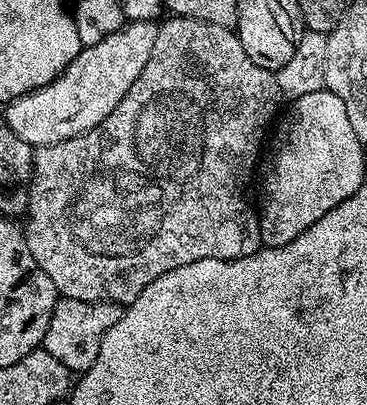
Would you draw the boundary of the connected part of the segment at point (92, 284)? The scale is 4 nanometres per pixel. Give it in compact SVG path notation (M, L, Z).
M166 18L158 25L158 37L154 39L154 48L150 51L150 60L146 60L146 68L142 68L138 80L130 84L130 92L118 100L118 108L114 108L106 120L102 120L93 130L70 140L35 147L30 167L32 183L26 186L28 210L22 229L30 256L34 256L34 260L38 260L38 268L42 268L42 272L54 280L54 288L60 298L127 304L140 295L146 284L158 280L158 276L174 268L182 268L182 264L194 264L194 260L207 258L241 258L261 249L260 215L253 199L252 202L248 199L248 185L251 182L253 185L252 169L256 166L256 157L259 154L261 157L266 135L282 110L282 95L276 74L266 68L258 68L258 64L246 56L246 48L242 48L235 29L197 18Z

